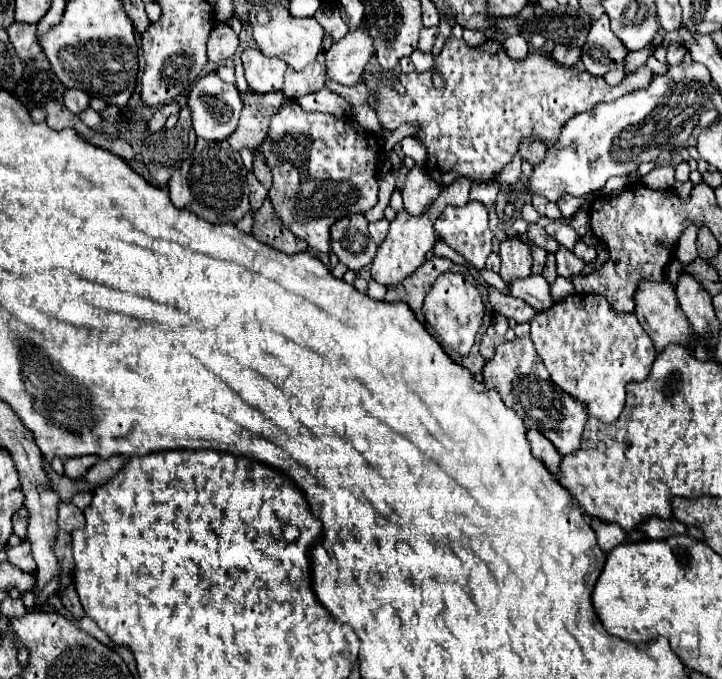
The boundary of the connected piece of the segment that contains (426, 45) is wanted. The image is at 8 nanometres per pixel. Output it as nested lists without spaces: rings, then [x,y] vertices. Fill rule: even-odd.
[[[424,27],[424,29],[420,31],[420,43],[418,43],[418,49],[430,51],[432,45],[434,45],[436,35],[438,35],[438,29],[436,29],[436,27]]]

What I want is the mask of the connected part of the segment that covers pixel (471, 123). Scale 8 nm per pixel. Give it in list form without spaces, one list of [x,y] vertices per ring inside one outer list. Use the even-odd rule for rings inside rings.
[[[448,37],[444,49],[438,57],[434,57],[434,67],[426,73],[402,73],[402,85],[406,87],[404,95],[398,95],[394,87],[378,83],[376,87],[376,115],[382,129],[398,129],[404,123],[410,123],[418,129],[414,135],[426,147],[426,167],[424,171],[440,181],[442,175],[448,177],[466,177],[474,183],[488,183],[498,177],[502,167],[506,167],[512,157],[518,153],[518,147],[524,137],[534,137],[544,141],[546,149],[556,145],[560,137],[560,129],[578,113],[594,109],[600,101],[616,101],[636,89],[646,89],[652,83],[654,73],[648,65],[642,65],[628,73],[618,85],[608,85],[604,77],[590,75],[586,71],[578,71],[576,67],[556,65],[552,57],[542,53],[528,53],[524,59],[512,59],[496,41],[486,41],[484,45],[470,47],[464,39]],[[440,75],[444,79],[444,87],[434,87],[432,77]]]

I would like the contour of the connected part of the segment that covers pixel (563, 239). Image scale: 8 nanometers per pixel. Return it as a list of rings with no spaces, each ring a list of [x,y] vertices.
[[[552,221],[552,223],[548,223],[544,229],[546,229],[546,233],[548,233],[548,235],[552,235],[552,237],[554,237],[560,245],[564,245],[566,249],[572,249],[572,247],[574,247],[574,243],[578,241],[576,231],[574,231],[570,225],[566,225],[566,223]]]

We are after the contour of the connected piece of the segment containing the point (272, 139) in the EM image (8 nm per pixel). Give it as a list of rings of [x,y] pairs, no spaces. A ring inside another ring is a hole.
[[[288,99],[284,103],[284,107],[272,117],[270,133],[264,139],[264,143],[260,145],[260,151],[268,155],[266,159],[270,161],[268,165],[272,167],[272,175],[274,175],[274,183],[272,183],[272,189],[270,189],[270,195],[268,197],[270,197],[272,205],[274,205],[274,211],[276,211],[278,219],[282,221],[282,225],[286,229],[290,229],[298,239],[306,241],[308,247],[310,247],[310,251],[314,251],[314,253],[328,253],[330,251],[330,225],[336,219],[340,219],[340,217],[344,217],[348,213],[366,213],[368,209],[372,209],[376,205],[376,201],[378,201],[378,167],[376,167],[376,161],[380,157],[380,149],[382,147],[378,145],[378,141],[370,133],[366,133],[358,123],[354,123],[352,119],[338,119],[334,115],[324,115],[324,113],[306,113],[306,111],[300,109],[298,103],[294,103],[292,99]]]

